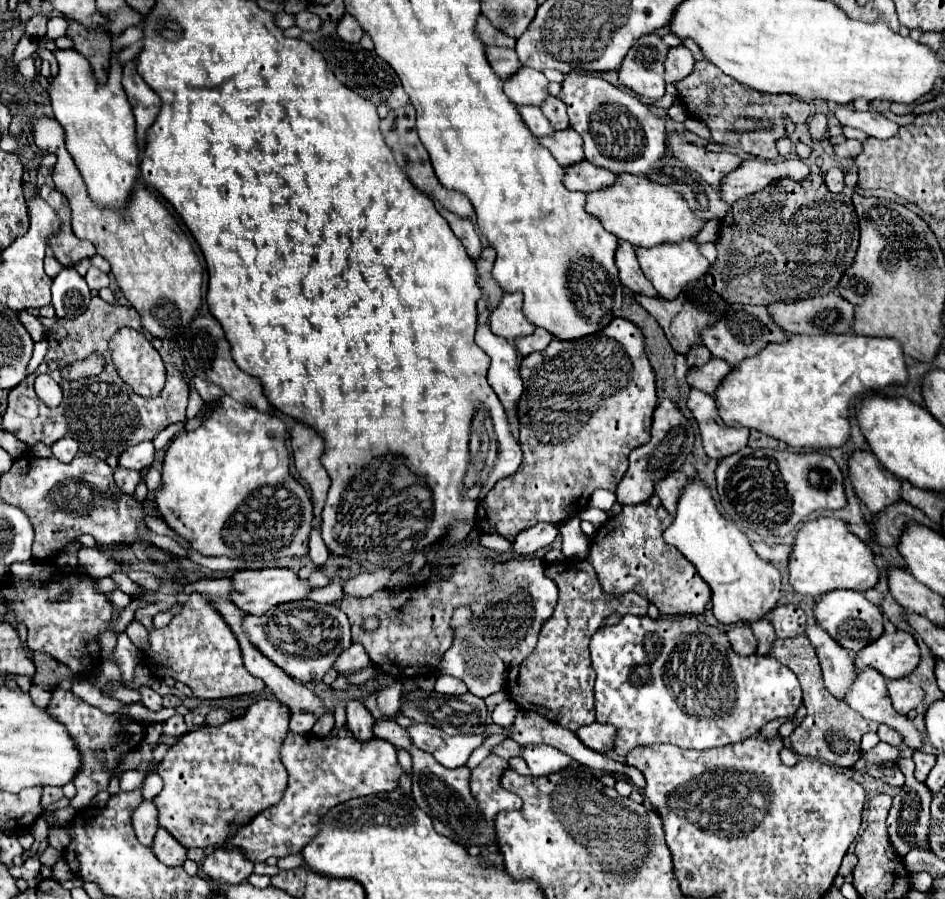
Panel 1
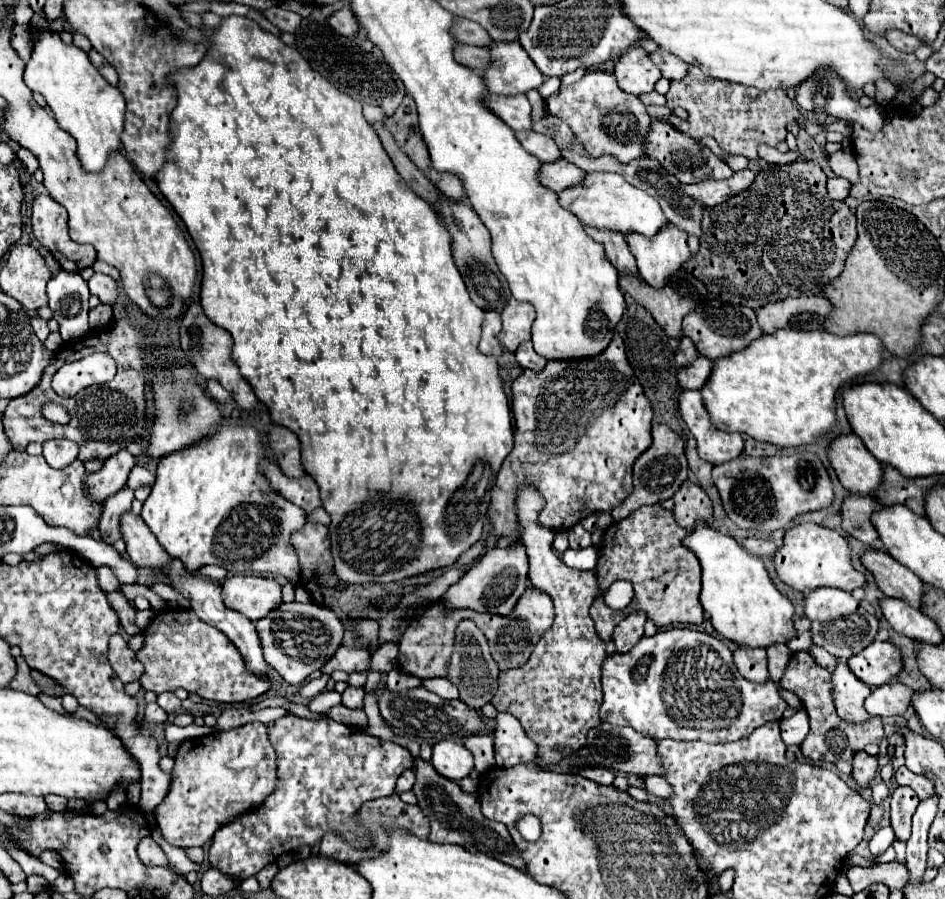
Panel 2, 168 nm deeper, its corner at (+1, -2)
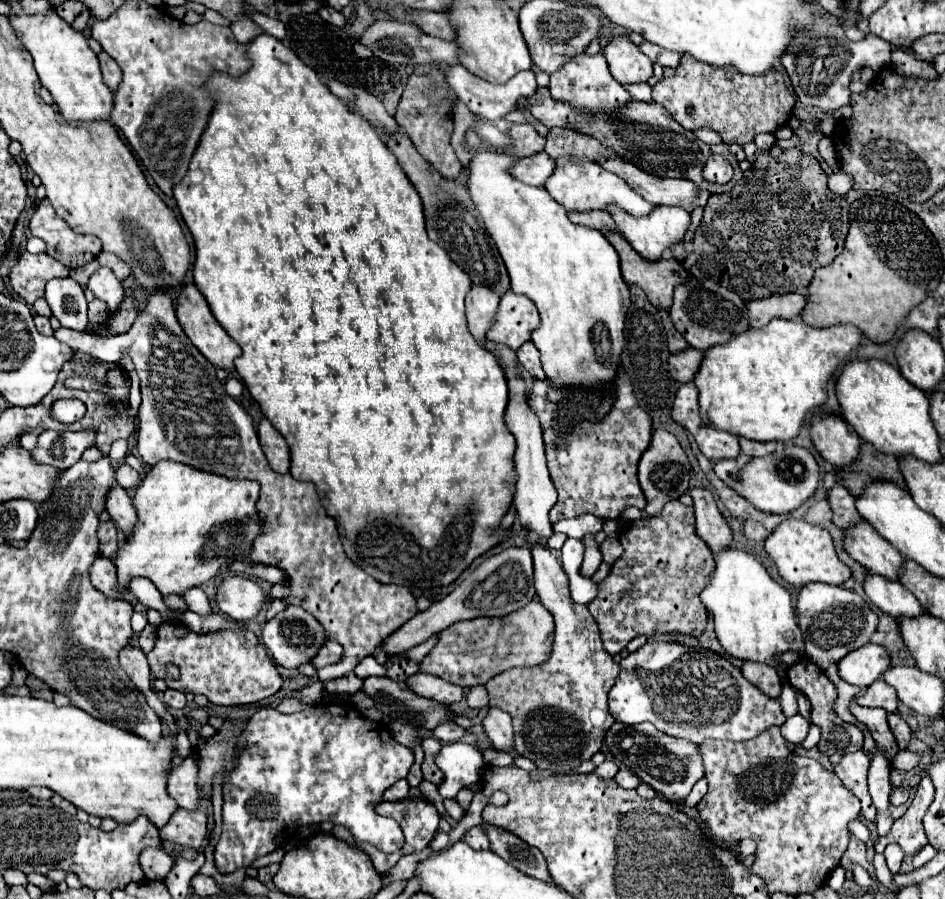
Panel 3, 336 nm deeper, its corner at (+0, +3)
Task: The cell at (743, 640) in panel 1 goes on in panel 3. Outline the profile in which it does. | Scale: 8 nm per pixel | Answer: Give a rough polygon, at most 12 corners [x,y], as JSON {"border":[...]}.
{"border":[[744,662],[748,678],[766,696],[778,698],[782,682],[774,668]]}

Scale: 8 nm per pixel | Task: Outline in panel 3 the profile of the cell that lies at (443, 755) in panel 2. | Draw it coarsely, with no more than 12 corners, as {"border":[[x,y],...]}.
{"border":[[444,744],[434,762],[446,774],[442,798],[482,778],[476,746]]}

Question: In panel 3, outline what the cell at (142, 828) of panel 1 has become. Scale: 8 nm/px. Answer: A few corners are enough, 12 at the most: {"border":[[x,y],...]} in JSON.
{"border":[[146,848],[140,868],[148,880],[164,880],[174,860],[162,848]]}

